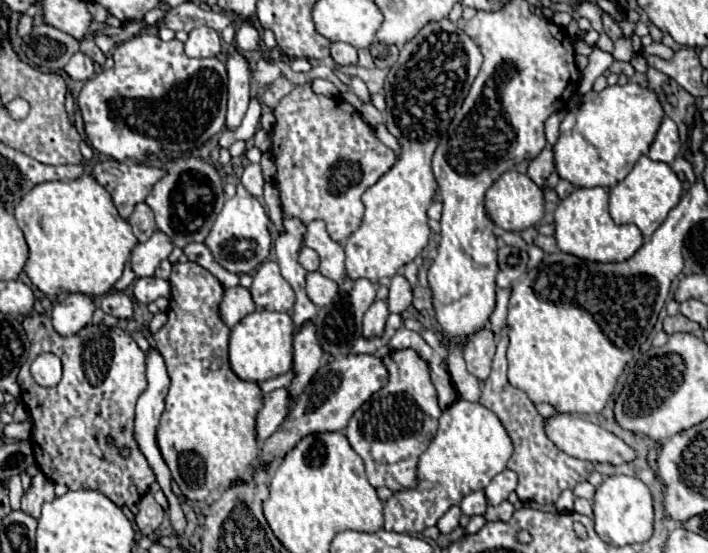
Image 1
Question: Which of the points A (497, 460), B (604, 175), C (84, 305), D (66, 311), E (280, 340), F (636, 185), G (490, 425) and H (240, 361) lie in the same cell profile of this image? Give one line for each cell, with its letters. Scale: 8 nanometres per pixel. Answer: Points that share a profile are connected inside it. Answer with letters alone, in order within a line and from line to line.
A G
B
C D
E H
F

